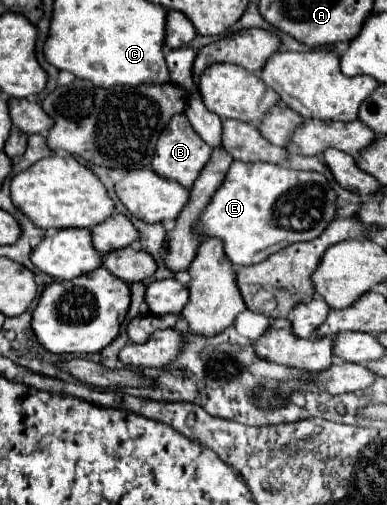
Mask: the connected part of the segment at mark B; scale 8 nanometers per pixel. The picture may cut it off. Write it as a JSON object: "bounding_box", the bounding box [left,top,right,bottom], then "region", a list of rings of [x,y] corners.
{"bounding_box":[152,114,212,188],"region":[[[178,114],[170,120],[170,124],[162,130],[162,134],[158,138],[156,152],[154,152],[154,158],[152,158],[152,168],[154,168],[156,174],[170,178],[170,180],[176,180],[182,186],[190,188],[194,184],[194,180],[198,178],[200,170],[210,160],[210,154],[212,154],[212,148],[196,134],[196,130],[188,122],[188,118],[184,114]]]}

